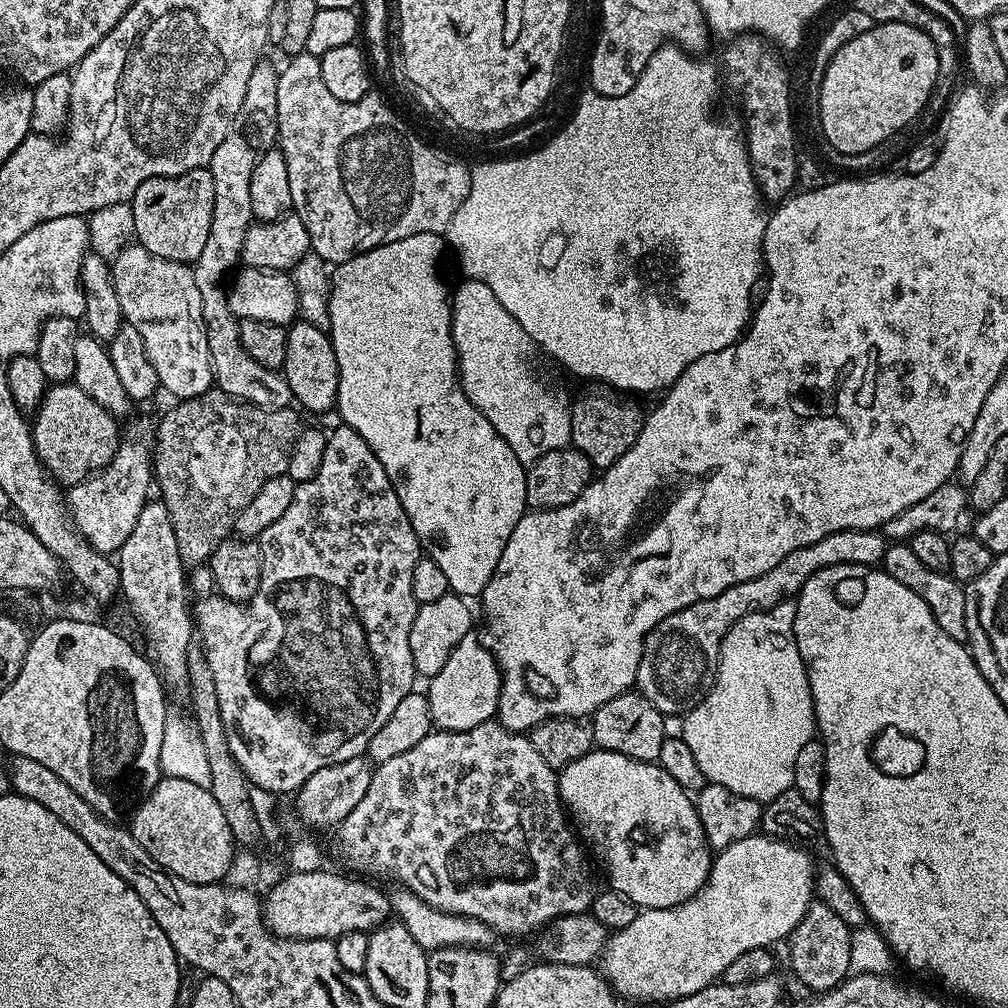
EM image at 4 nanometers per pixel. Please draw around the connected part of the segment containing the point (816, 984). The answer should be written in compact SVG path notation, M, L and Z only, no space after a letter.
M814 902L808 907L808 913L798 922L798 926L792 931L791 936L786 941L788 947L788 960L792 963L792 972L808 988L813 988L813 993L829 992L831 988L836 988L842 981L847 980L850 973L850 942L852 941L852 932L848 924L830 910L830 906Z

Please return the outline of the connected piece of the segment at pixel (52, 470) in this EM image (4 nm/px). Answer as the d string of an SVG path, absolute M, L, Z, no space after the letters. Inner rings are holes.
M74 382L52 384L31 421L32 441L52 479L61 486L71 486L101 472L112 461L122 439L116 424L119 424L117 417L98 406L98 402Z

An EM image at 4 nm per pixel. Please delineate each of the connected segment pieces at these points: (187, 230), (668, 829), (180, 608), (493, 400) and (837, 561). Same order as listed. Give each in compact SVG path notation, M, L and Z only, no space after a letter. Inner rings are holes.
M211 167L186 170L177 176L155 176L132 195L131 206L134 214L135 239L150 254L158 258L173 260L179 264L195 265L198 254L206 247L206 238L210 235L210 222L214 218L214 178Z
M593 750L559 769L558 783L560 799L569 817L578 825L579 835L585 841L593 840L608 863L611 891L626 894L637 909L643 910L673 908L702 890L712 869L714 849L706 842L695 799L678 786L659 763L626 758L626 754L617 752Z
M162 502L145 504L142 514L138 514L138 522L134 522L134 530L130 530L130 538L120 547L118 553L120 566L120 596L132 603L132 612L138 623L144 627L148 635L150 659L160 674L165 689L187 689L187 648L194 642L194 618L190 613L189 577L186 575L186 565L178 554L178 538L174 538L174 526L170 522L170 514Z
M465 279L463 283L457 286L456 292L454 288L450 299L452 337L456 347L460 385L466 398L470 398L470 402L474 402L474 406L478 406L482 414L486 414L490 426L494 426L494 430L498 430L498 434L506 438L506 446L510 446L518 462L526 466L542 458L542 454L550 454L550 450L569 447L572 442L572 414L569 405L563 404L540 381L540 376L532 365L532 359L538 356L538 349L532 343L530 334L526 334L526 330L518 326L518 318L514 318L510 310L506 310L506 306L498 302L498 298L494 298L494 290L490 290L490 286L470 279Z
M874 528L838 530L838 534L826 534L826 538L821 538L819 542L792 550L782 562L778 562L778 566L774 566L774 570L766 570L766 574L758 578L730 586L714 598L699 600L670 614L670 618L660 620L644 639L644 653L638 666L635 687L659 712L669 717L686 714L691 708L703 704L708 697L708 691L716 683L720 644L742 617L799 596L802 586L806 586L818 570L843 564L879 565L888 546L889 541L883 531Z

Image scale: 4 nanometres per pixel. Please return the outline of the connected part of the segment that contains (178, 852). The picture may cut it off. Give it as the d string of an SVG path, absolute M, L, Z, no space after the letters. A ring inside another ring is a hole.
M167 777L139 801L138 807L130 823L132 837L158 866L195 884L219 884L227 877L238 843L209 789L183 778Z

